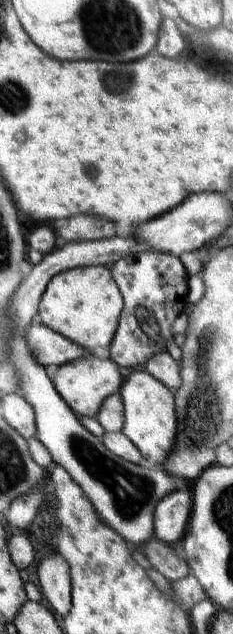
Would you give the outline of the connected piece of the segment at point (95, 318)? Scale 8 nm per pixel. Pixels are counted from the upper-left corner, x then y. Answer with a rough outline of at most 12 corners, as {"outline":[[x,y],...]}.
{"outline":[[95,265],[51,277],[37,312],[89,351],[111,344],[123,297]]}

